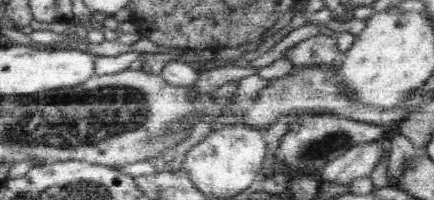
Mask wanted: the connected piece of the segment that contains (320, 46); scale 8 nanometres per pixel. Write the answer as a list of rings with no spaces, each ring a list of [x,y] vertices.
[[[319,33],[292,46],[284,58],[299,68],[323,64],[339,66],[344,55],[339,50],[337,34],[328,37]]]

